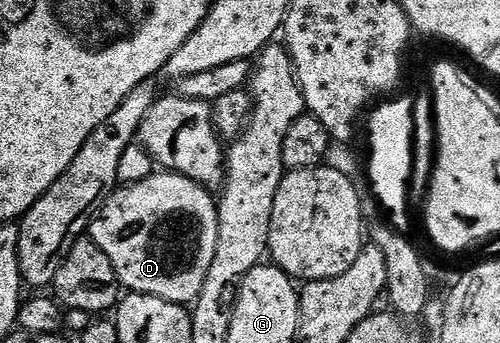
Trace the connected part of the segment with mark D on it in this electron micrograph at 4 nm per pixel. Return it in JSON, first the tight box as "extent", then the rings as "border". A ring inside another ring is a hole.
{"extent":[88,171,218,306],"border":[[[155,171],[131,185],[122,185],[106,198],[102,208],[90,221],[88,236],[112,259],[119,286],[132,293],[143,293],[189,306],[200,295],[212,255],[216,255],[218,238],[218,207],[216,197],[207,186],[196,183],[179,173]]]}

